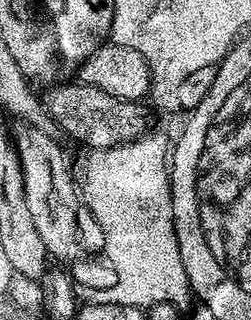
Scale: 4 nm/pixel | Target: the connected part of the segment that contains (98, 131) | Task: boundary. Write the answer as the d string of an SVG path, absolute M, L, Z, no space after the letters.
M68 80L62 84L55 84L46 95L42 95L41 101L43 109L47 112L47 117L52 123L56 122L69 137L81 145L87 146L91 150L108 150L124 146L127 142L138 142L144 134L148 133L147 110L143 107L142 101L126 102L117 96L109 96L109 92L101 92L101 88L93 88L89 84L78 80Z

